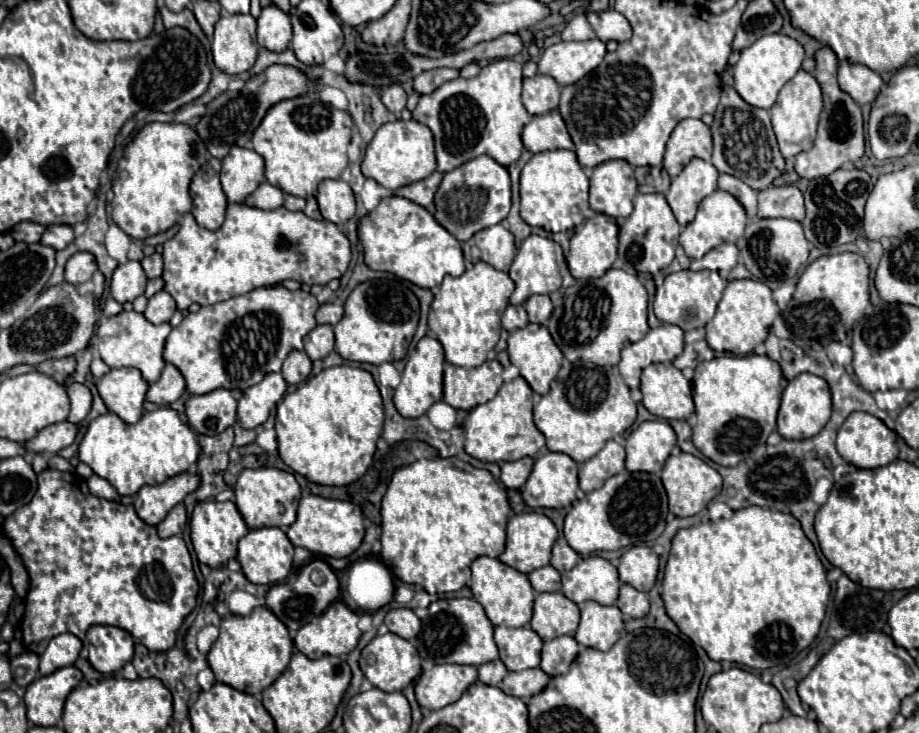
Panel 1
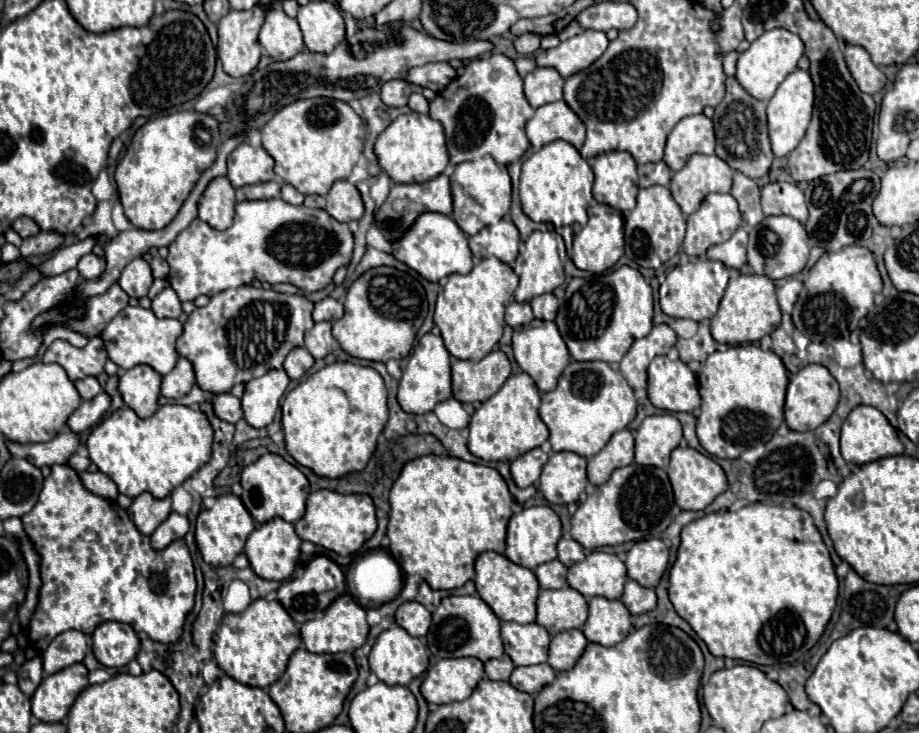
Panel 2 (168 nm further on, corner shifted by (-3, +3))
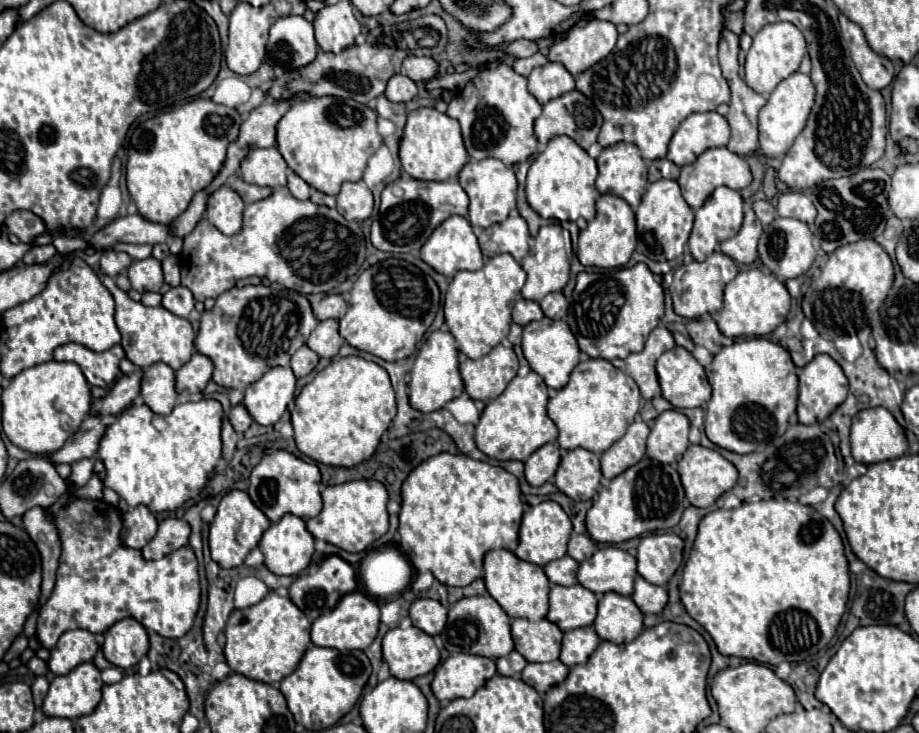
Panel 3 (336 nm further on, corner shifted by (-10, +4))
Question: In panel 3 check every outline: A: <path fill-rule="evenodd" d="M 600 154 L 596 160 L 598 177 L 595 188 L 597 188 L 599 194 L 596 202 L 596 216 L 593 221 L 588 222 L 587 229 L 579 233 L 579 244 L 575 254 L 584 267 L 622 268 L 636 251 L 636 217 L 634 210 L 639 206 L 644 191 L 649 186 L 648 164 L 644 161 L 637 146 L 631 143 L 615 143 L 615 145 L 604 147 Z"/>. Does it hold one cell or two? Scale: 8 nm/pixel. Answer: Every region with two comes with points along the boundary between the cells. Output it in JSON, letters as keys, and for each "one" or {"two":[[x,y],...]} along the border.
{"A":{"two":[[599,195],[601,193],[616,194],[633,210]]}}

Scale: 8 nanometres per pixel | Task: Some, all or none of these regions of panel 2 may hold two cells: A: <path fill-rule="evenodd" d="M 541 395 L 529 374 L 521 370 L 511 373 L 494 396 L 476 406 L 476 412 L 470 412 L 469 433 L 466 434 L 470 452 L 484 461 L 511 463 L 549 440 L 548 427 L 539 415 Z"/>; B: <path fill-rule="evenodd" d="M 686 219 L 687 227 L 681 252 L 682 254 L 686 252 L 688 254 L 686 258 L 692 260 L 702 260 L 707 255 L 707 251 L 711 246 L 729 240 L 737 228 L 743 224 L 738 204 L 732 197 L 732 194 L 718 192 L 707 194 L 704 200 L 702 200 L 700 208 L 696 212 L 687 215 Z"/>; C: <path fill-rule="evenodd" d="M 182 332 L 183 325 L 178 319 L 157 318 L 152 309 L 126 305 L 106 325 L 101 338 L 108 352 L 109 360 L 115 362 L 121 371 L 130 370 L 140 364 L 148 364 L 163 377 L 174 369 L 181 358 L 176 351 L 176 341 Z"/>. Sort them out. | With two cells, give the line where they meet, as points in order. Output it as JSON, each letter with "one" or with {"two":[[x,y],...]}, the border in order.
{"A":"one","B":"one","C":"one"}

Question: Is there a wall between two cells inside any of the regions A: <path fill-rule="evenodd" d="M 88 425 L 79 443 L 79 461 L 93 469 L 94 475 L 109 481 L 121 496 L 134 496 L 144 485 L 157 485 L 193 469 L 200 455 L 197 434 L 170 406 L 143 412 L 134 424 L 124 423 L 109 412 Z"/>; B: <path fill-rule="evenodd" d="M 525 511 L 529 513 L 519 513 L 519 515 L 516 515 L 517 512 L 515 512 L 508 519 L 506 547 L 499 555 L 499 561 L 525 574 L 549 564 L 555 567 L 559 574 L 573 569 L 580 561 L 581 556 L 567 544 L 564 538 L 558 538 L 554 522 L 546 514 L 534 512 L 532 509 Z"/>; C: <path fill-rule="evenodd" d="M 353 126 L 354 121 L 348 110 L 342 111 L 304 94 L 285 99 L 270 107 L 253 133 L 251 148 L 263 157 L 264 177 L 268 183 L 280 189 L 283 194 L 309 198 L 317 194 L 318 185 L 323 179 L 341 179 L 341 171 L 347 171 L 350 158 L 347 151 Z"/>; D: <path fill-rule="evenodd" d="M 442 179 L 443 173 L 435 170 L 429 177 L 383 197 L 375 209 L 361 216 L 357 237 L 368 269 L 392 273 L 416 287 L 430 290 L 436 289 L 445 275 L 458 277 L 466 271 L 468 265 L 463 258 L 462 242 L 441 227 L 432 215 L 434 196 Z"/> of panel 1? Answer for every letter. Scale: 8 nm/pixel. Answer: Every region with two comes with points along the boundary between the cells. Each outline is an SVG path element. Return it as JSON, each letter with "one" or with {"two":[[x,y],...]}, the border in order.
{"A":"one","B":{"two":[[558,538],[551,547],[550,563]]},"C":"one","D":{"two":[[392,193],[420,204],[431,214]]}}

